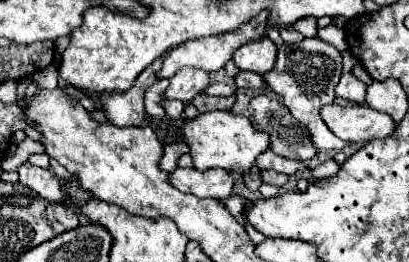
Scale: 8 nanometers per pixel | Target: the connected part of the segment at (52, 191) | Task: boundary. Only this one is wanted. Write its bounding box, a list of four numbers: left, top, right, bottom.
[19,161,63,203]

